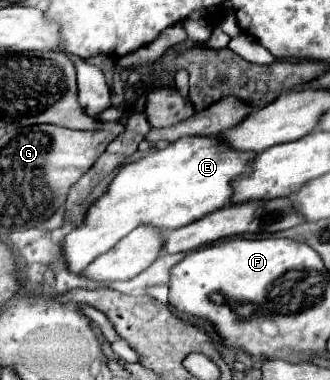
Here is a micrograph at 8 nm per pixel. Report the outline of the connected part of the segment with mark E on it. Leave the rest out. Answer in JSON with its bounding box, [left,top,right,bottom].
[63,137,257,273]

